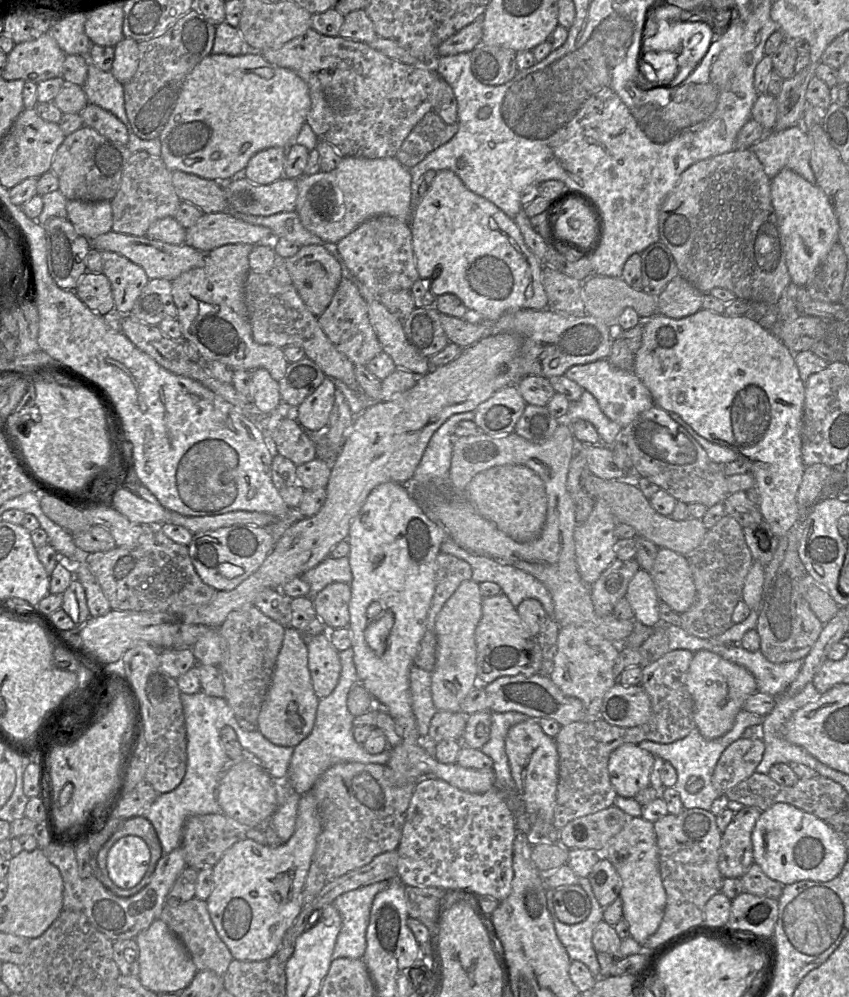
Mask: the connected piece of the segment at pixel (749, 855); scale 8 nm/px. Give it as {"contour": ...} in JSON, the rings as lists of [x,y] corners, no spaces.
{"contour":[[[744,807],[723,831],[718,867],[724,878],[741,878],[754,863],[751,834],[762,812]]]}

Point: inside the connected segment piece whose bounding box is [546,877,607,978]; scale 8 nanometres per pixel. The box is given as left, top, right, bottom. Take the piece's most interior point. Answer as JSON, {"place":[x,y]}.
{"place":[577,939]}

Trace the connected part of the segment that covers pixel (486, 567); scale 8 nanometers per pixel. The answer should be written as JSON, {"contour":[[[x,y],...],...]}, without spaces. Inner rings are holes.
{"contour":[[[447,537],[440,546],[442,553],[448,553],[466,561],[472,568],[471,580],[497,583],[512,605],[517,608],[528,598],[537,599],[547,615],[552,616],[553,600],[542,582],[531,574],[514,566],[501,563],[488,556],[470,553]]]}

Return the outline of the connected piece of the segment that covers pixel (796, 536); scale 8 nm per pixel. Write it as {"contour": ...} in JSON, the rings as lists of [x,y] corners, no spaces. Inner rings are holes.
{"contour":[[[804,521],[794,524],[787,534],[785,556],[768,585],[763,585],[762,608],[756,625],[760,637],[760,651],[772,663],[785,663],[804,659],[819,637],[823,624],[811,610],[801,592],[801,580],[807,573],[798,549],[803,536]]]}

